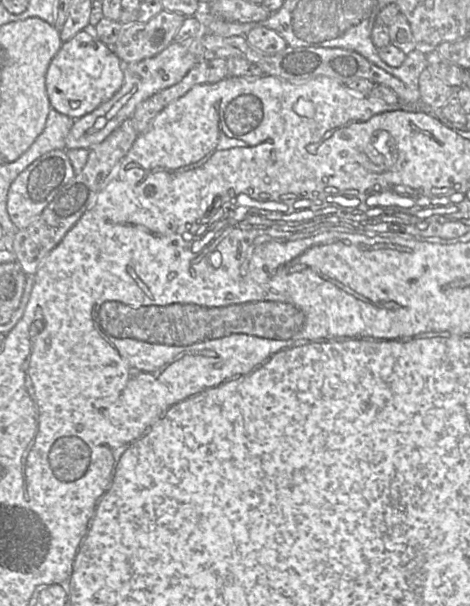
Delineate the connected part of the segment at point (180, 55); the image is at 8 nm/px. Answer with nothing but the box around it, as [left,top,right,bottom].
[65,28,209,150]

